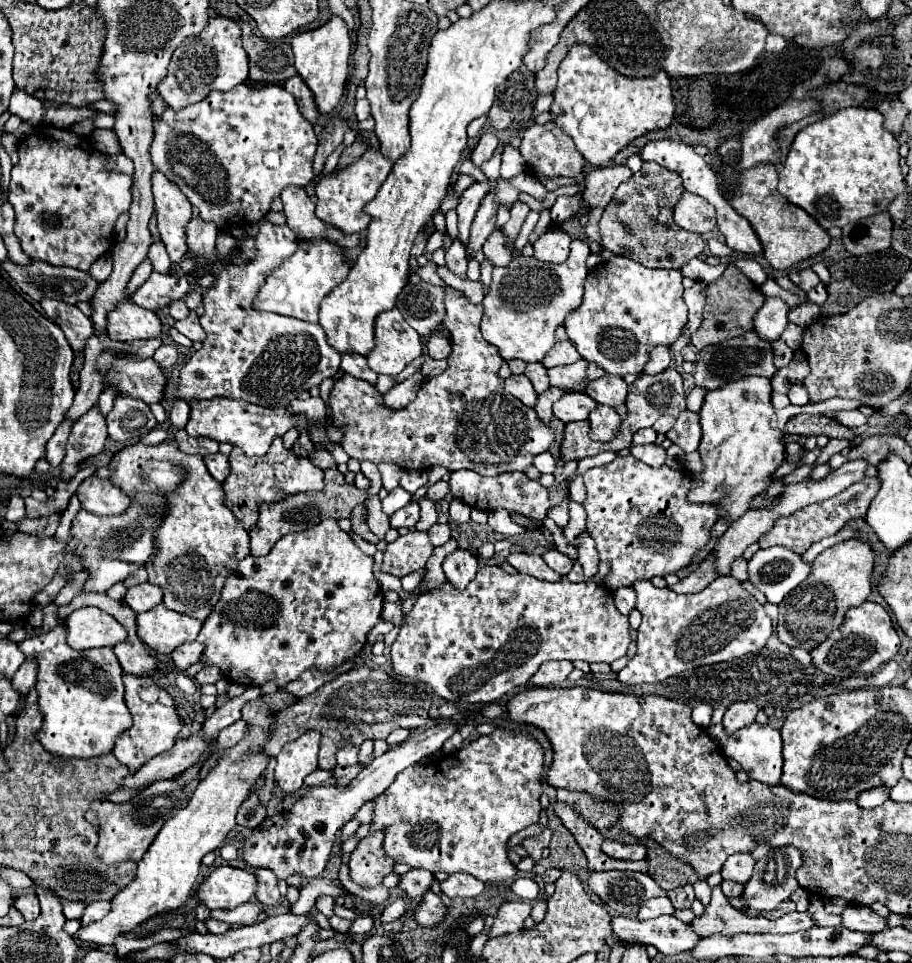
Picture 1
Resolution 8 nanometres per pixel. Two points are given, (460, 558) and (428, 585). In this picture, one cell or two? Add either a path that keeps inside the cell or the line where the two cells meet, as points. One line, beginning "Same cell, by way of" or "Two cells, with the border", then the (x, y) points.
Two cells, with the border (447, 582), (442, 566), (447, 555), (450, 555), (458, 548)

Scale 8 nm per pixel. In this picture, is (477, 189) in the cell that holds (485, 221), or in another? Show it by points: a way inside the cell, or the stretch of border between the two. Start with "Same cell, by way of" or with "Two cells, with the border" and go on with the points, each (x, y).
Two cells, with the border (464, 244), (468, 243), (471, 225), (475, 220), (476, 214), (480, 209), (483, 199), (491, 192)

